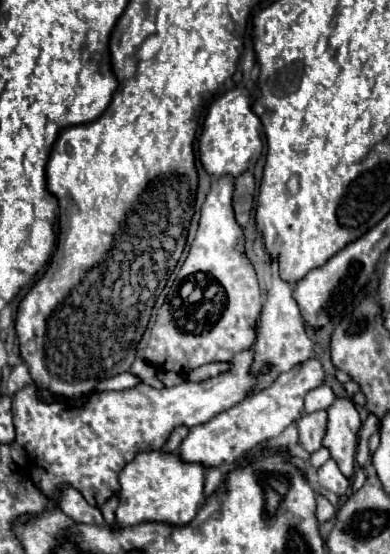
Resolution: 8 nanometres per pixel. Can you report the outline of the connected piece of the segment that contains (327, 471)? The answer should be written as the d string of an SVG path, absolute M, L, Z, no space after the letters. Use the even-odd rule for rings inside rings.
M329 459L323 467L317 469L317 479L325 489L331 489L337 495L345 495L349 489L349 479L339 471L337 463L333 459Z

